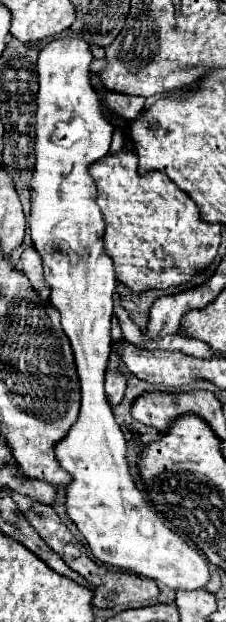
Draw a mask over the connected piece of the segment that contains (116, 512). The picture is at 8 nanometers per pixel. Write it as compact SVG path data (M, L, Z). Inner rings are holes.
M65 35L49 41L37 59L39 75L39 93L37 93L37 145L35 145L35 173L29 183L31 187L31 217L29 229L33 247L43 257L45 283L51 287L49 301L61 313L61 327L69 337L75 367L81 383L81 413L77 423L69 433L55 445L55 457L71 475L71 483L65 489L65 509L69 519L77 525L79 533L89 543L95 559L117 569L155 579L171 589L203 589L209 583L209 565L207 559L187 545L177 533L173 533L153 511L143 491L135 485L129 465L125 459L125 435L115 421L109 395L105 395L105 371L111 353L111 315L113 315L113 289L115 289L115 271L111 257L103 249L103 231L105 223L101 211L95 203L95 181L91 179L87 167L109 153L113 123L107 119L107 109L91 85L91 47L83 39Z

